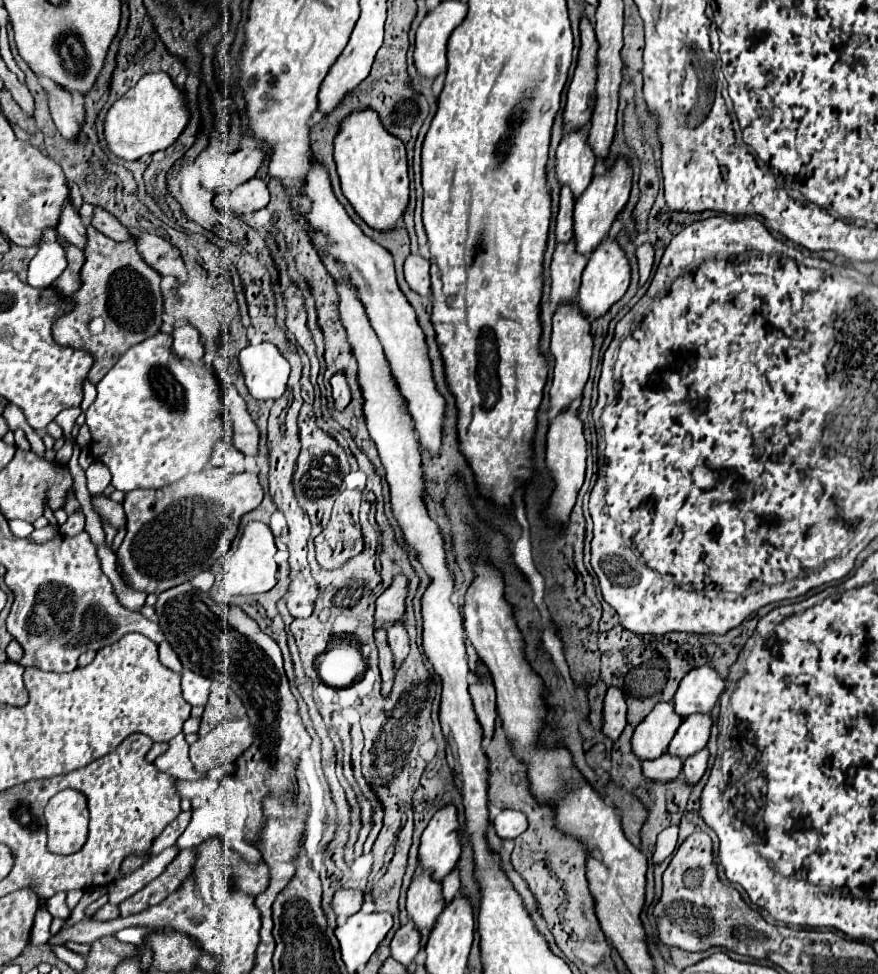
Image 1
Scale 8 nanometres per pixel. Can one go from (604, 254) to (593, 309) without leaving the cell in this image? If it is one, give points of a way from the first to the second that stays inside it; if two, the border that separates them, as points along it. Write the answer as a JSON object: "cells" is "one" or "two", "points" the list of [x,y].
{"cells":"one","points":[[596,282]]}

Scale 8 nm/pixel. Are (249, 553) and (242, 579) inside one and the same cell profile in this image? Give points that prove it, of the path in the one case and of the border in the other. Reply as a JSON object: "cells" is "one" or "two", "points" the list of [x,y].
{"cells":"one","points":[[240,567]]}

